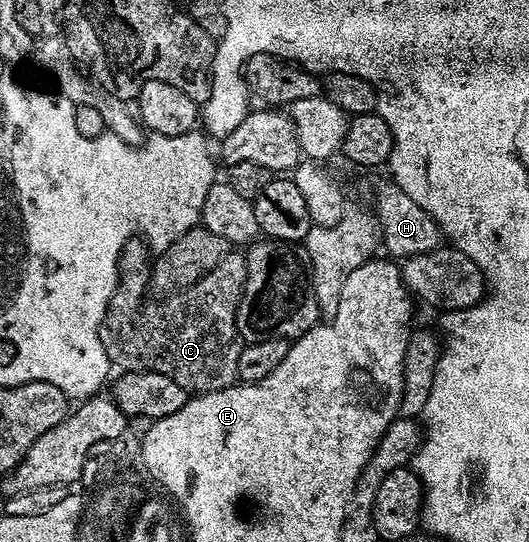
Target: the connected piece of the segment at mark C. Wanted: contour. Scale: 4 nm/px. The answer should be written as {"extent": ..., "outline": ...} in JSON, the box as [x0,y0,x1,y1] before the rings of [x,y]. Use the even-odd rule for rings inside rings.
{"extent":[100,241,245,394],"outline":[[[137,241],[127,242],[118,258],[118,287],[100,328],[102,347],[110,363],[122,372],[147,370],[160,372],[160,376],[172,376],[172,380],[188,392],[207,394],[235,385],[244,345],[236,328],[236,308],[244,292],[245,253],[232,252],[224,256],[212,272],[187,290],[175,293],[169,299],[170,306],[165,306],[162,300],[146,302],[152,266],[148,258],[146,262],[147,247]],[[217,278],[234,291],[214,290],[213,281]]]}

